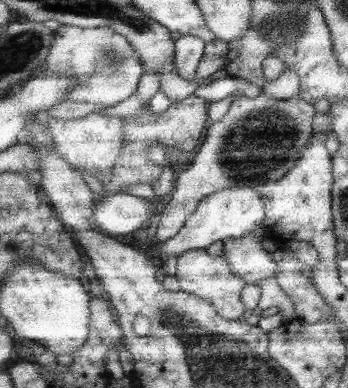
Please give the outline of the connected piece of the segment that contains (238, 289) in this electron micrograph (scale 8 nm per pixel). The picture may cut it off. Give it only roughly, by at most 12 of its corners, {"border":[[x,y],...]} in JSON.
{"border":[[190,250],[176,280],[226,320],[244,320],[238,278],[224,256]]}

